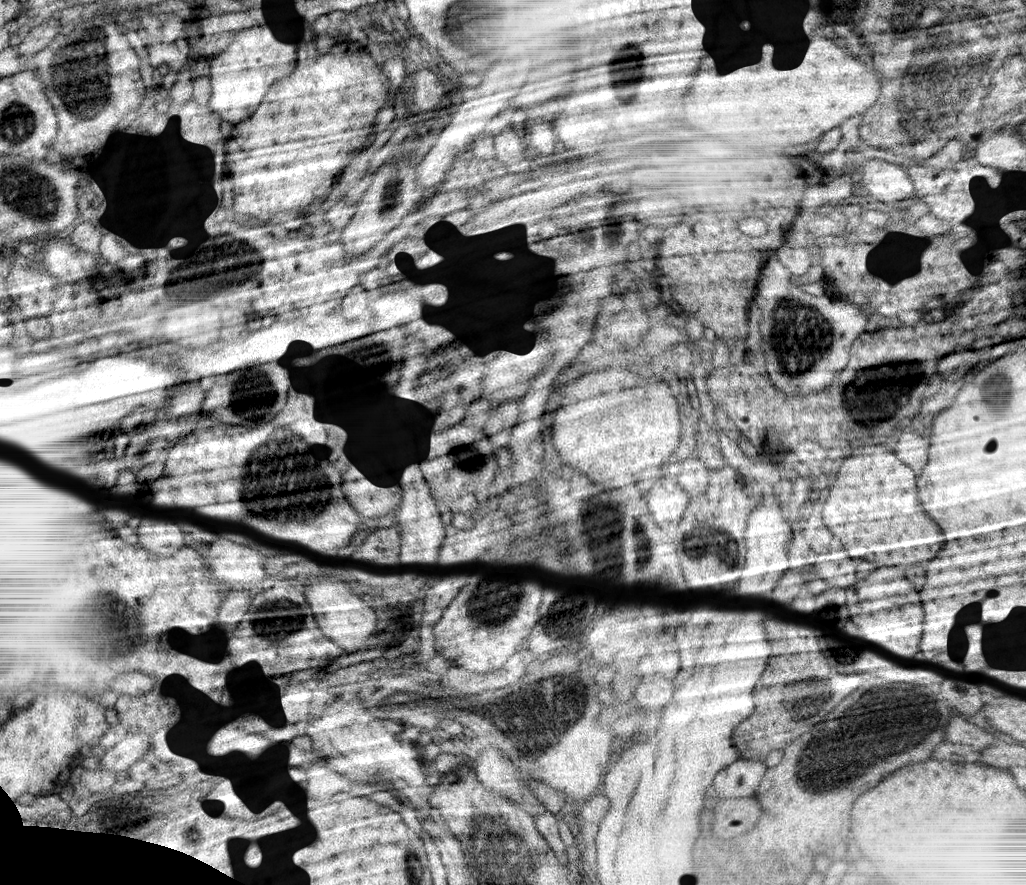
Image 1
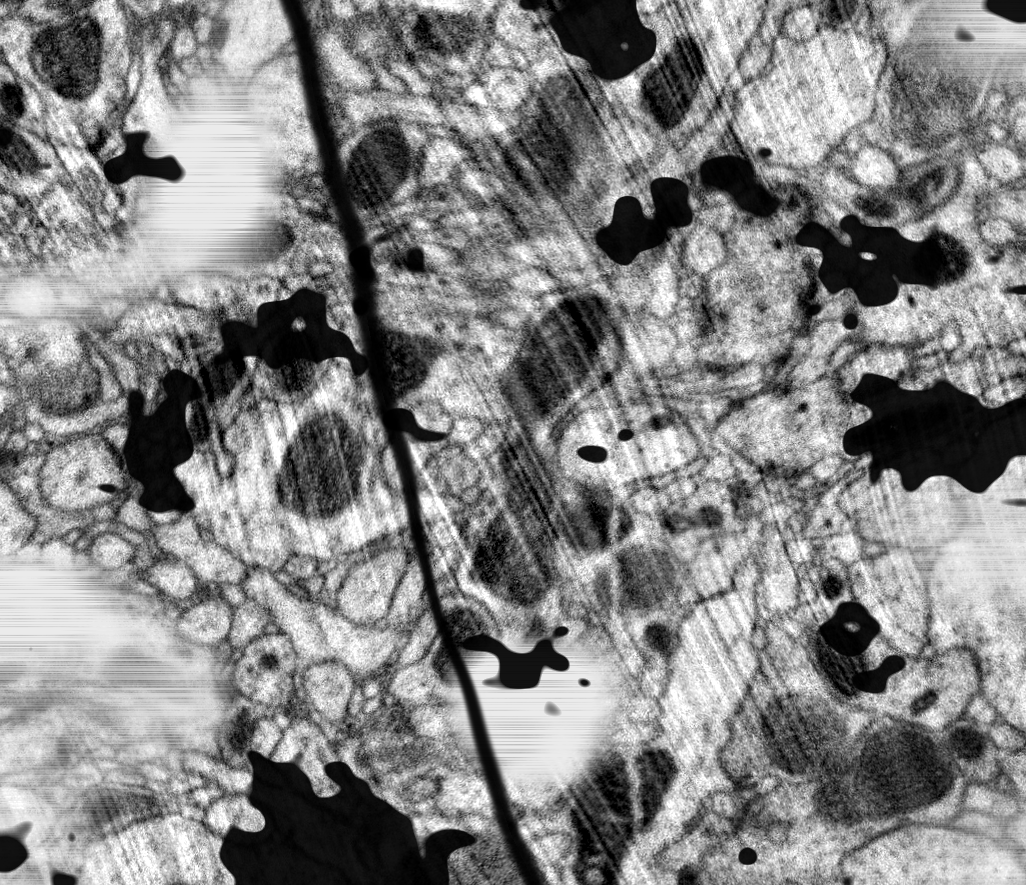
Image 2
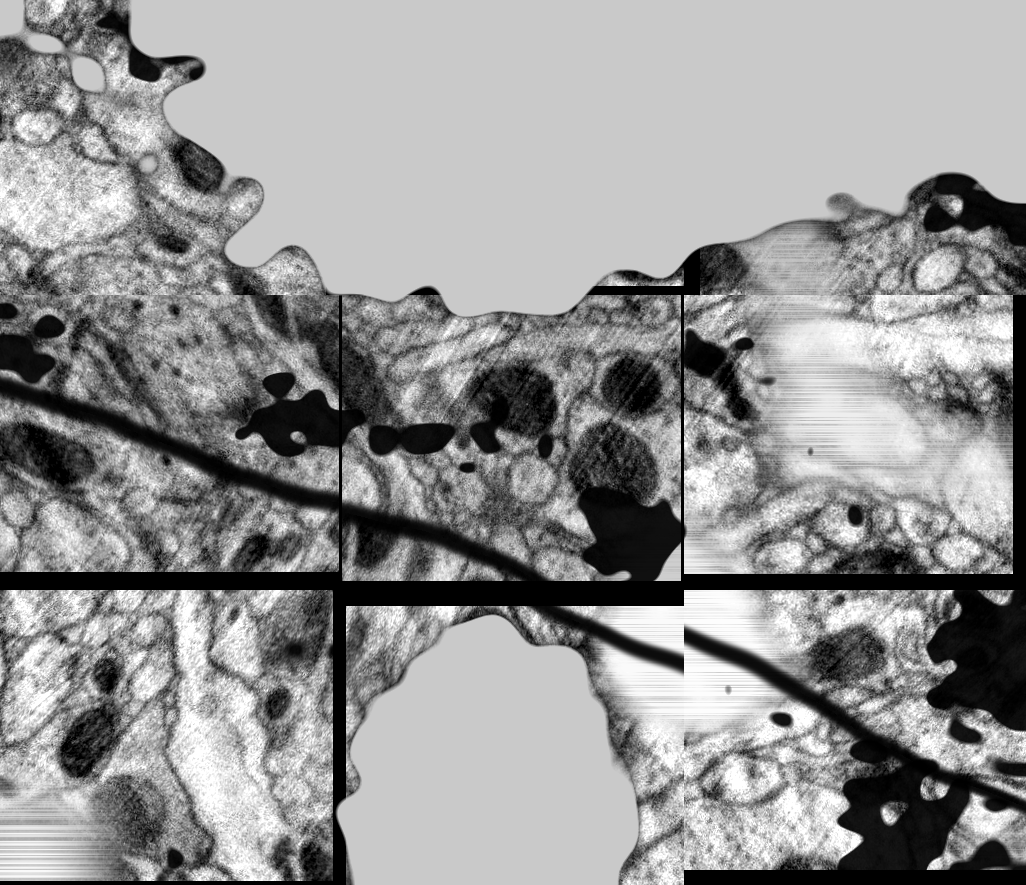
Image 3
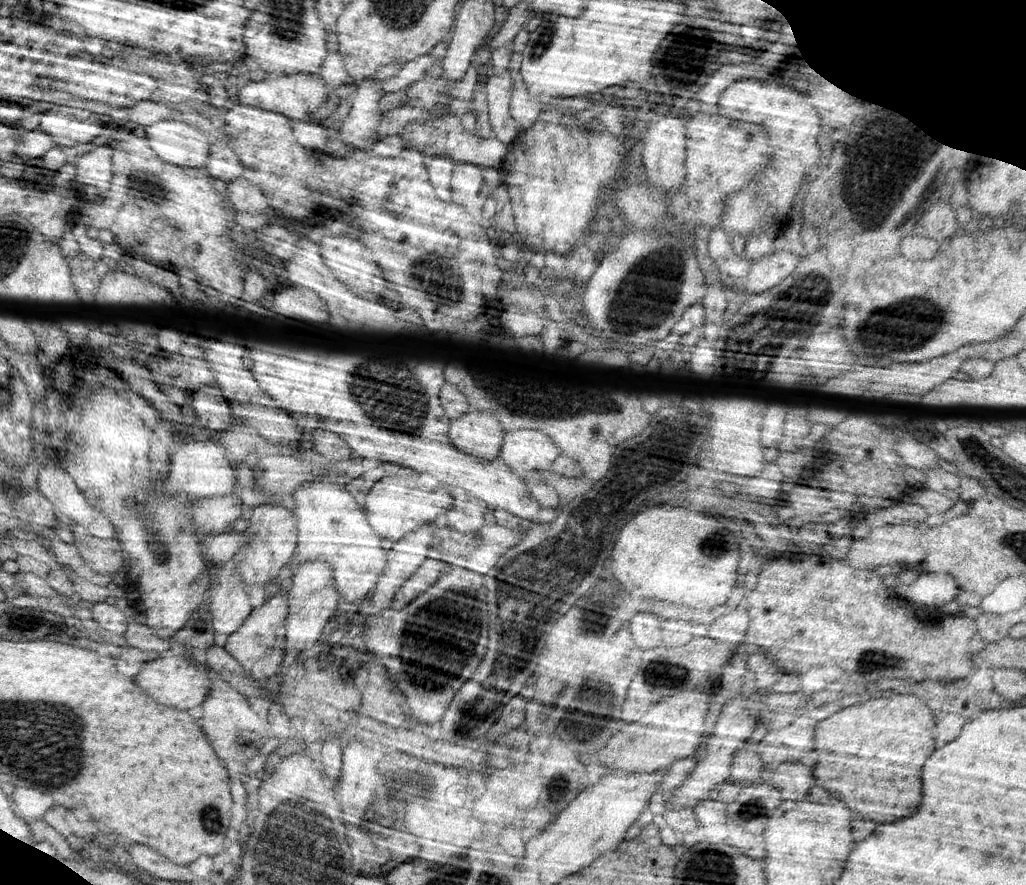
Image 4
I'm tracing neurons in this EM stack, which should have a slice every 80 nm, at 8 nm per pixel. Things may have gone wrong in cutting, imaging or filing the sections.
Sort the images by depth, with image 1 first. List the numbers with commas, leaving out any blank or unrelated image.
1, 3, 2, 4

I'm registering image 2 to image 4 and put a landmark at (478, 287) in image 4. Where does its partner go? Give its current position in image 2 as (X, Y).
(287, 219)

